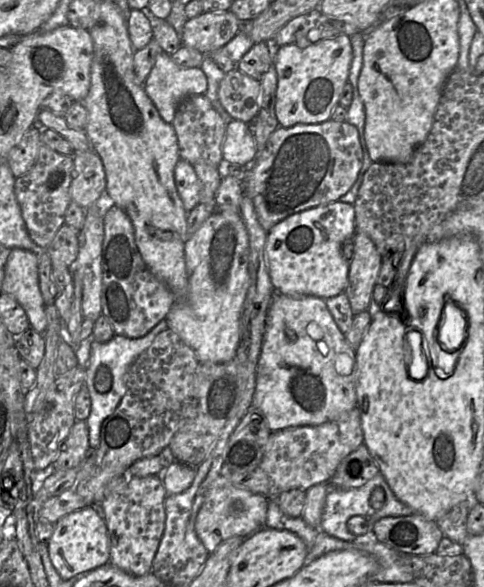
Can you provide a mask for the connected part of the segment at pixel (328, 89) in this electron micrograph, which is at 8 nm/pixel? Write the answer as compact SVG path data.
M351 36L321 39L311 43L297 41L277 48L274 68L277 74L276 117L280 127L291 128L298 124L321 124L331 120L334 108L348 82L353 59Z

